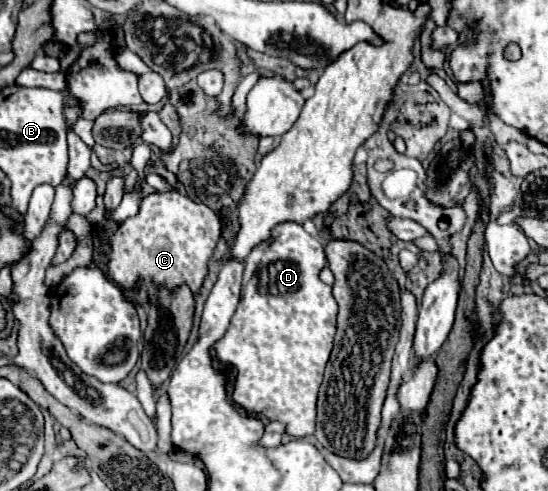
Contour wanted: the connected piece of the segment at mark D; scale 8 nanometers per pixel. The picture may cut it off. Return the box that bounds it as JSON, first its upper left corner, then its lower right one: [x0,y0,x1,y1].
[215,224,337,438]

